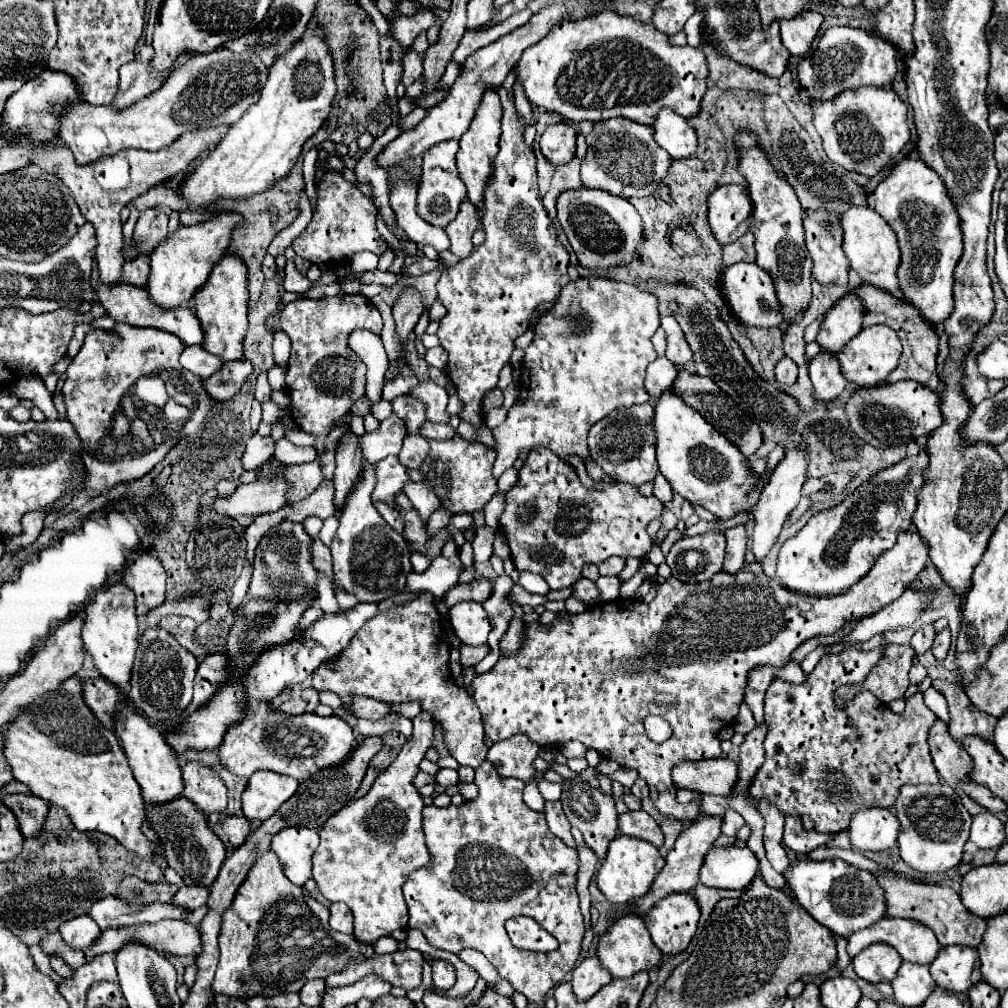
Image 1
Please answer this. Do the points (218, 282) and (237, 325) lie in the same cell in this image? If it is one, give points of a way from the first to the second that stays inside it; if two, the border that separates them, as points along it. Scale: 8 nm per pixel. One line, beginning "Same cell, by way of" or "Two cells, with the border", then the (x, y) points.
Same cell, by way of (233, 319)

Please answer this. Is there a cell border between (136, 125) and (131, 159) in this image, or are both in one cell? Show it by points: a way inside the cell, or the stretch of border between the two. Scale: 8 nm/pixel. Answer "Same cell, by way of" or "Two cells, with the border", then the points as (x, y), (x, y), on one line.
Two cells, with the border (77, 160), (79, 165), (88, 165), (93, 161), (130, 148), (158, 151), (159, 149), (166, 148), (173, 141), (179, 140), (183, 133), (191, 131)

